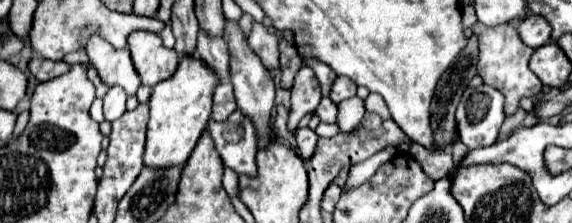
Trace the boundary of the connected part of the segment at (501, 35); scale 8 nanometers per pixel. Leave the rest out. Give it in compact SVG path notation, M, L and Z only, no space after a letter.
M500 24L496 28L478 26L476 28L480 36L480 60L478 60L478 74L484 78L484 84L490 84L498 88L506 96L506 114L512 114L518 108L518 100L522 96L536 96L542 90L542 82L538 76L528 68L528 60L532 54L532 48L526 46L518 30L510 24Z

